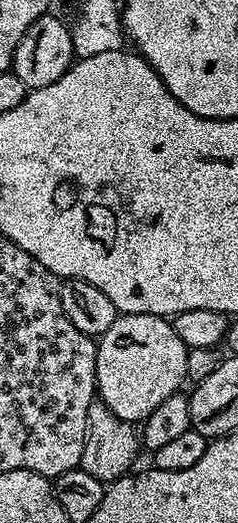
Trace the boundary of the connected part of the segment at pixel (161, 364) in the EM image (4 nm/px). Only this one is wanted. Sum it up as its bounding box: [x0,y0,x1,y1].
[96,313,188,423]

